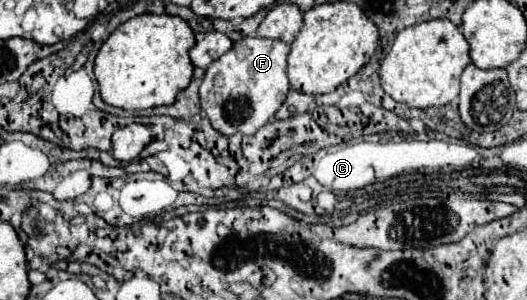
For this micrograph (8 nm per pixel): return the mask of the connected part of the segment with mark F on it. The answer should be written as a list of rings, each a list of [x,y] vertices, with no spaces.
[[[249,34],[233,44],[233,48],[217,58],[205,72],[199,88],[201,110],[221,134],[255,134],[285,102],[291,88],[287,80],[289,46],[283,40],[259,38]]]

